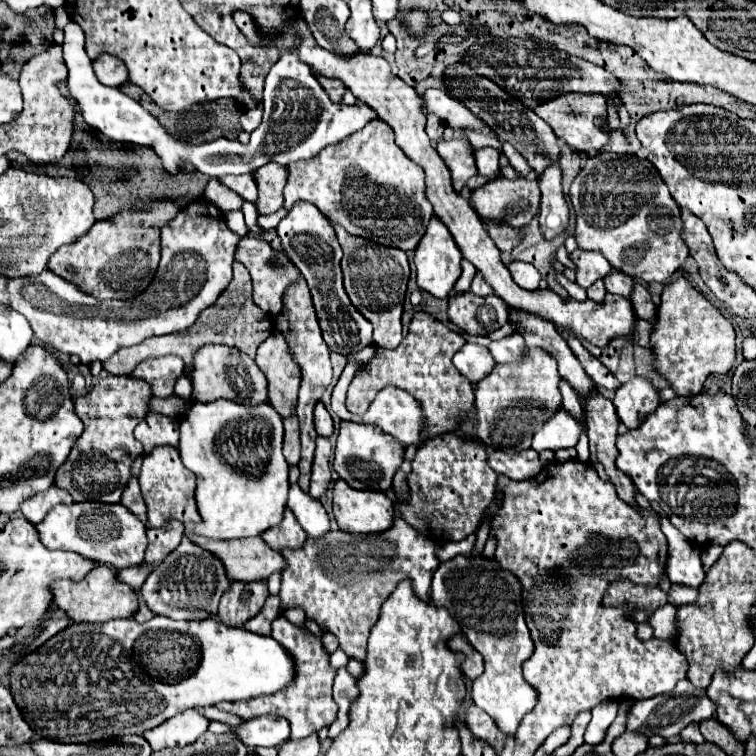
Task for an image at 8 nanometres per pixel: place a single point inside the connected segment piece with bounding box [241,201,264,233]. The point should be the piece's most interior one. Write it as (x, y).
(250, 213)

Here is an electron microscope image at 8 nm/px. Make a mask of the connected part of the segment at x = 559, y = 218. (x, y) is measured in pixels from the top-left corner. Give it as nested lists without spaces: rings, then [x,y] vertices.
[[[559,164],[549,166],[543,176],[539,178],[541,186],[541,212],[539,212],[539,226],[545,240],[553,240],[555,236],[563,234],[569,226],[569,206],[565,202],[561,190],[561,168]]]

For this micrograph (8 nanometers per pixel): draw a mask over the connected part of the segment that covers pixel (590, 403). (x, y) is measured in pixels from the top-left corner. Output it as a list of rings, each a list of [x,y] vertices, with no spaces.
[[[595,392],[595,394],[591,394],[591,396],[587,398],[583,410],[585,410],[585,414],[587,414],[585,418],[587,418],[587,436],[589,436],[589,450],[591,450],[589,462],[591,462],[591,466],[597,470],[597,474],[599,474],[603,480],[609,480],[609,482],[615,484],[617,494],[619,494],[619,498],[623,498],[623,502],[627,502],[627,504],[635,506],[635,510],[639,510],[637,500],[635,500],[635,492],[637,492],[637,490],[635,490],[635,486],[631,486],[631,478],[627,478],[627,474],[623,474],[623,472],[615,466],[615,458],[617,458],[617,446],[615,446],[615,442],[617,442],[619,418],[617,418],[617,414],[615,414],[613,402],[611,402],[609,398],[605,398],[603,394]]]

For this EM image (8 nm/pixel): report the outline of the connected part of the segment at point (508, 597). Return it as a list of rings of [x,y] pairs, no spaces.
[[[461,554],[449,562],[439,564],[439,568],[433,574],[433,582],[431,582],[431,596],[433,596],[435,604],[445,606],[449,610],[449,614],[453,616],[455,622],[467,624],[467,626],[461,626],[461,632],[467,636],[471,646],[475,650],[479,650],[481,656],[485,658],[485,674],[489,674],[489,676],[481,674],[477,680],[473,680],[473,686],[471,686],[473,702],[495,720],[499,730],[503,730],[505,734],[515,734],[521,718],[527,712],[531,712],[537,702],[537,694],[533,692],[533,686],[529,686],[529,682],[525,682],[523,672],[521,672],[523,662],[533,654],[535,646],[533,646],[529,628],[523,618],[519,580],[511,572],[503,570],[495,560],[487,560],[483,556],[473,558],[469,554]]]

